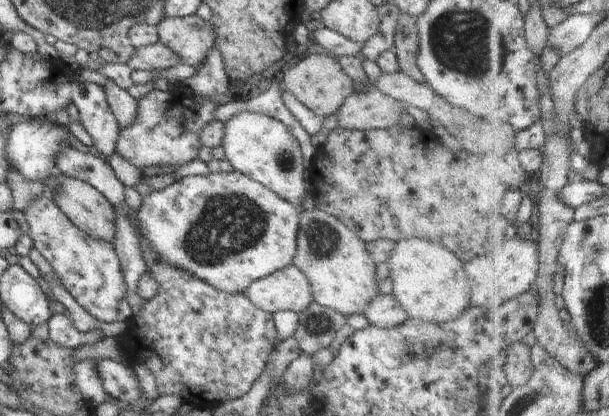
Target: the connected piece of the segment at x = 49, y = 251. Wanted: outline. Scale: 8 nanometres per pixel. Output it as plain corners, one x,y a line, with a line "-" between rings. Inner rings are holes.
48,194
37,197
22,212
30,226
33,247
54,267
72,298
96,320
110,324
130,320
132,314
126,300
123,272
112,243
90,236
74,226

